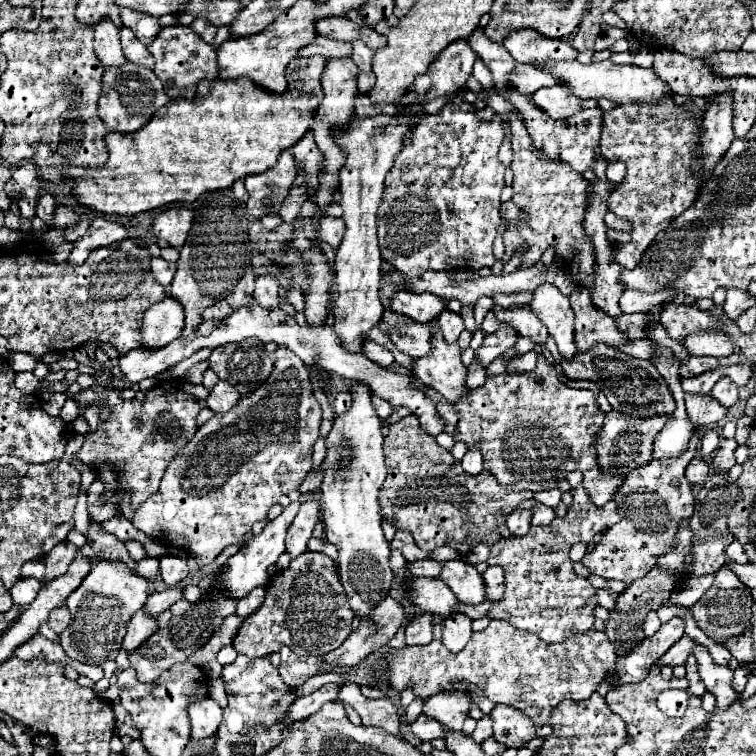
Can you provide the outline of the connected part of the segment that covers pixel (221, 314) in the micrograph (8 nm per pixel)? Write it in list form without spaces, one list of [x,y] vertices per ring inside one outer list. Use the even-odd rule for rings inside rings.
[[[217,301],[217,305],[213,305],[205,311],[205,319],[227,319],[231,313],[233,313],[233,309],[229,307],[227,301]]]

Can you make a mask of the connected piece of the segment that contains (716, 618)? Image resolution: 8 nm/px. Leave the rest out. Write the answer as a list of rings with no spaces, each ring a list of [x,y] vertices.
[[[723,565],[717,573],[715,573],[715,581],[711,585],[711,589],[691,607],[693,619],[699,625],[699,629],[703,629],[705,625],[705,633],[717,641],[717,643],[725,643],[731,637],[737,637],[745,631],[745,611],[751,611],[753,599],[751,599],[751,591],[745,589],[745,585],[741,585],[741,581],[737,581],[737,577],[733,577],[733,571],[729,569],[729,565]]]

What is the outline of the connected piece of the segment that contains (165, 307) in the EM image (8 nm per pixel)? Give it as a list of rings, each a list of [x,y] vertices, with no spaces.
[[[161,301],[153,305],[141,325],[141,345],[145,349],[161,349],[181,337],[185,313],[181,313],[181,305],[177,301]]]

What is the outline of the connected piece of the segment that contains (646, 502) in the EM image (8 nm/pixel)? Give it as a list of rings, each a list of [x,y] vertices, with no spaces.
[[[693,437],[689,449],[679,457],[653,459],[649,465],[635,469],[635,473],[629,473],[623,479],[623,487],[613,497],[623,519],[605,531],[593,551],[581,559],[581,563],[591,573],[603,579],[619,579],[631,583],[645,577],[657,565],[657,557],[673,551],[675,533],[685,519],[691,519],[695,507],[691,485],[685,479],[685,467],[697,455],[699,443],[701,437]]]

